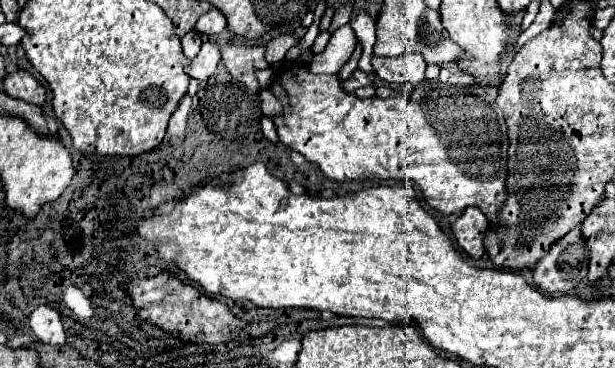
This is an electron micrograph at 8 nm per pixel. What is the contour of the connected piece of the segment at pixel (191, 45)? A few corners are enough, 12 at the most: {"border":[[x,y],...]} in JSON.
{"border":[[191,30],[181,38],[185,54],[195,58],[201,50],[203,38]]}

